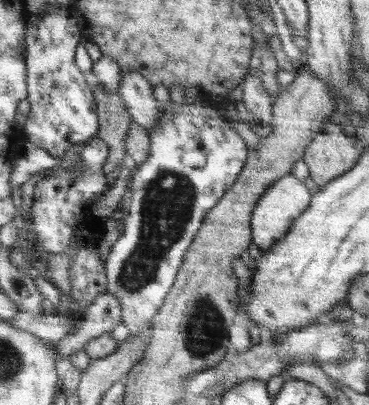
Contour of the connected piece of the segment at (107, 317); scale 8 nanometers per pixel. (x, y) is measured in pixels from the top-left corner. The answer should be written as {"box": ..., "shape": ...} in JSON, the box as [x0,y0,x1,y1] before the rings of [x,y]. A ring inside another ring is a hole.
{"box":[56,293,124,357],"shape":[[[104,293],[90,303],[86,309],[84,323],[76,325],[74,331],[70,331],[64,339],[56,343],[56,353],[62,357],[68,357],[72,351],[82,349],[88,341],[114,331],[124,323],[124,309],[120,305],[120,299]]]}

